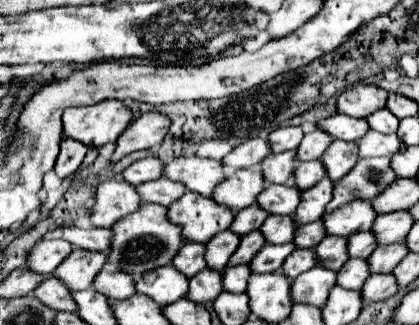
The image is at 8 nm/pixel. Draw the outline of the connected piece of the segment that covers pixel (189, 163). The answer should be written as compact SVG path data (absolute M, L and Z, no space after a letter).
M181 156L165 164L165 176L169 180L185 184L191 192L211 196L213 188L225 178L225 166L221 160L201 156Z

